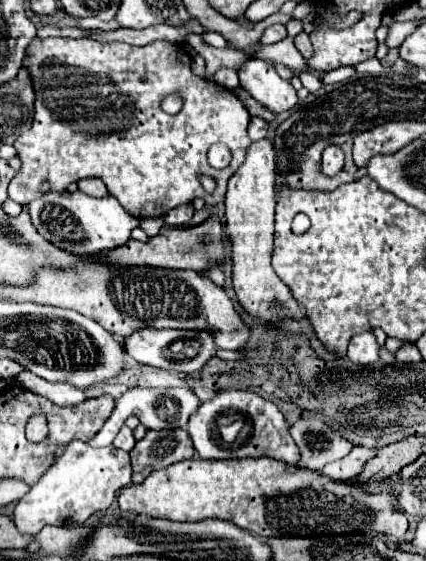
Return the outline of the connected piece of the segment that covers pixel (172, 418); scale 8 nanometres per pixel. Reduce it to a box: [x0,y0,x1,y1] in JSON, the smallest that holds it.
[88,388,200,446]

